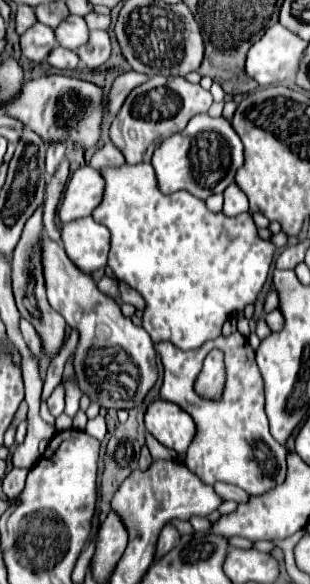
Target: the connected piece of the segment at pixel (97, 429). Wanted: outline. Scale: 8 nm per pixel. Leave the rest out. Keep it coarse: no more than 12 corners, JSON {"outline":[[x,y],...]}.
{"outline":[[101,415],[88,420],[85,432],[101,441],[107,432]]}

